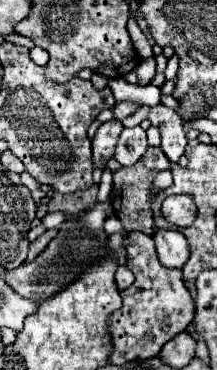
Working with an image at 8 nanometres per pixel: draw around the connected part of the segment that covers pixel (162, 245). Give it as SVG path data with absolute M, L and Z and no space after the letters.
M157 230L153 234L155 248L159 262L169 268L181 268L185 264L185 258L189 258L187 240L177 230Z

